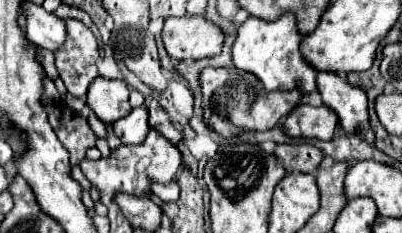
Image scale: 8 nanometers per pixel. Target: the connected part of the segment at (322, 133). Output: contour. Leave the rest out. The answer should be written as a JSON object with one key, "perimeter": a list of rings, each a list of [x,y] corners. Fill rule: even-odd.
{"perimeter":[[[298,104],[284,120],[284,132],[292,138],[320,138],[330,140],[336,130],[336,114],[326,106]]]}

